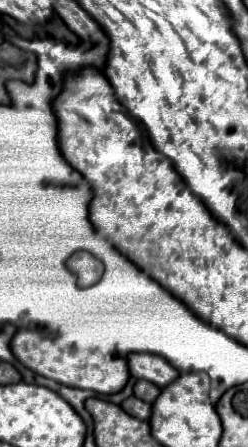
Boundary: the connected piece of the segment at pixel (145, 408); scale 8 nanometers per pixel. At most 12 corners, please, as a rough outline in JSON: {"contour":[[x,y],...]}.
{"contour":[[137,397],[125,399],[121,407],[133,417],[151,417],[151,405]]}

